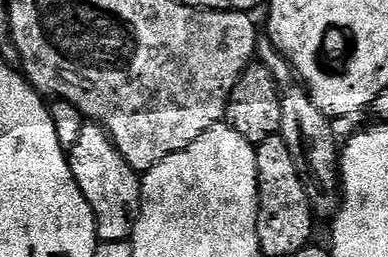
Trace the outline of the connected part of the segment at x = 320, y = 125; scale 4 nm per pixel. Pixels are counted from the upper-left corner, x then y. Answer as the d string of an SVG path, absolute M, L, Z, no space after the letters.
M268 38L258 39L256 59L271 70L271 78L281 88L281 101L283 102L283 122L279 135L287 142L287 146L298 151L297 167L301 169L301 181L309 195L309 204L313 208L314 217L332 218L341 208L341 169L339 167L339 140L333 133L334 121L324 116L309 97L309 90L293 71L289 59L278 50L273 41Z

